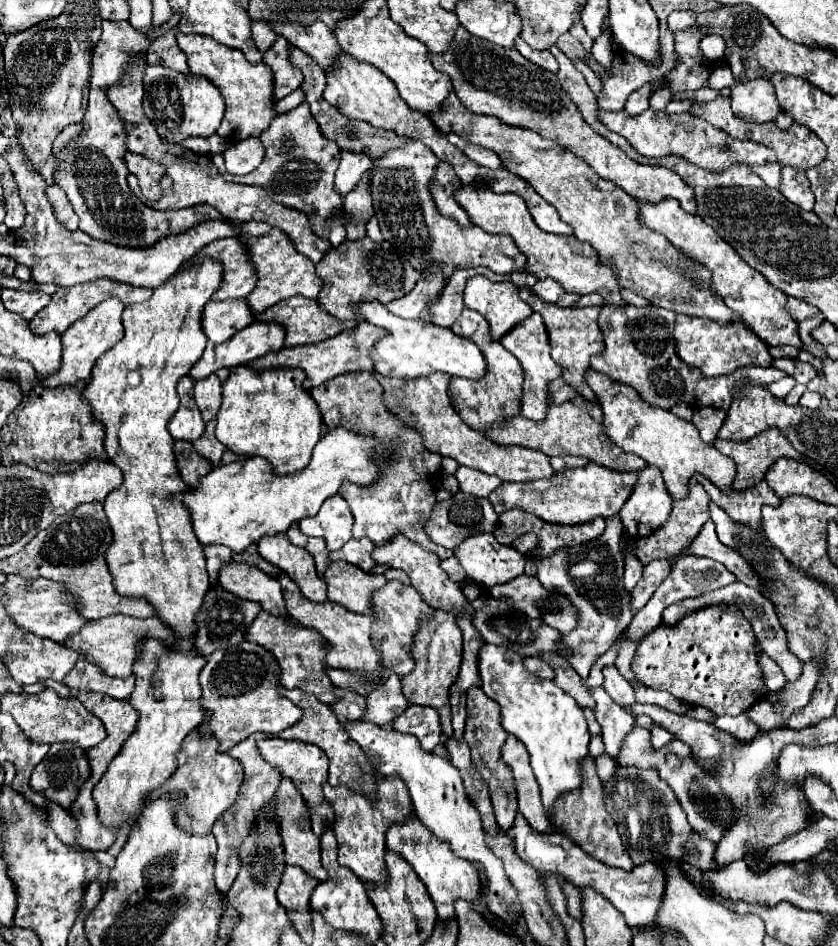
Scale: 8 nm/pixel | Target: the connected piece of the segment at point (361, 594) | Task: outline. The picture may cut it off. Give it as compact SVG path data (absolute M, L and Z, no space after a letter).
M298 524L290 526L288 536L290 536L292 544L306 548L312 554L312 558L316 560L316 570L318 570L320 578L324 576L324 582L328 584L328 600L330 602L336 602L336 604L344 606L346 610L350 610L354 614L368 614L368 616L374 614L372 596L374 596L374 592L378 592L386 584L386 578L382 574L368 574L368 572L364 572L358 566L352 566L348 562L332 562L328 558L330 552L328 552L328 548L324 544L324 538L306 538L304 534L300 534Z

